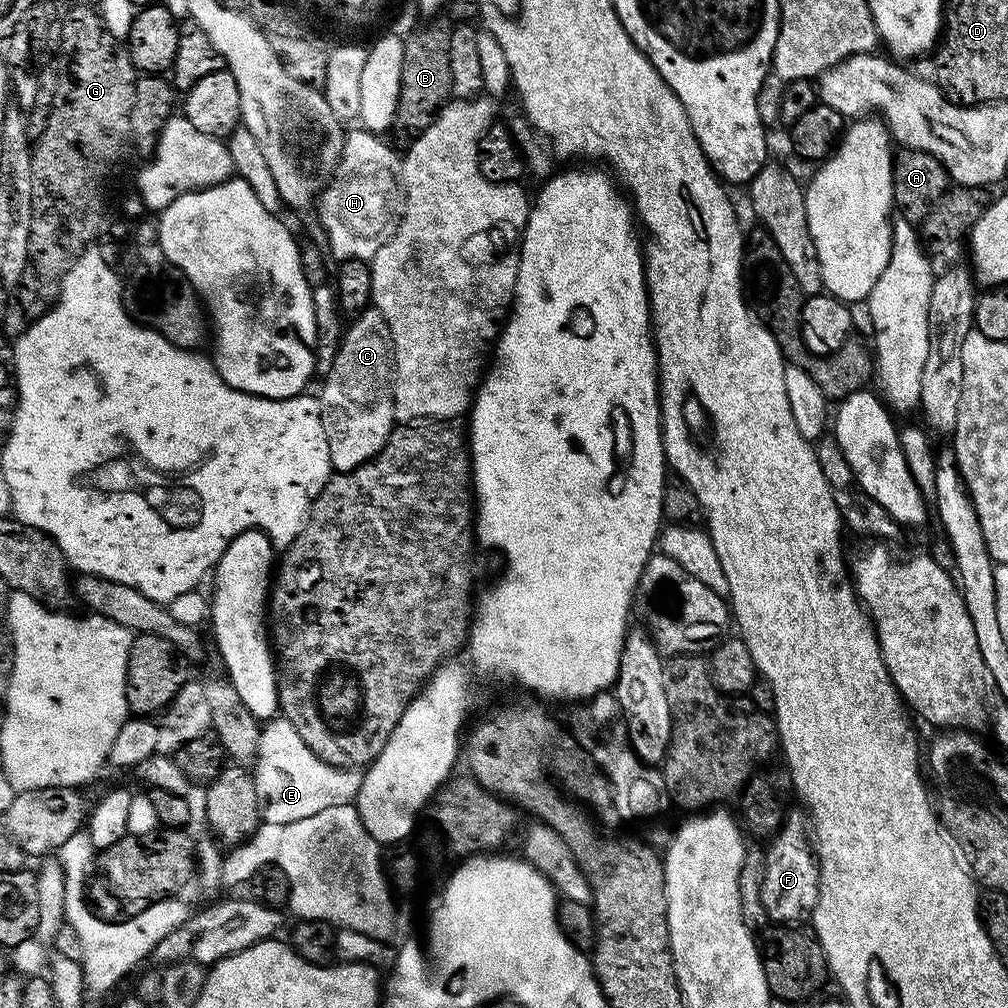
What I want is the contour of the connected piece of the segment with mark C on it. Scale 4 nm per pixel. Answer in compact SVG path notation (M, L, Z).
M369 306L355 317L356 320L352 325L350 323L343 329L343 336L340 337L340 345L337 346L337 353L334 354L333 366L331 366L327 375L323 377L320 392L318 391L318 399L320 401L320 417L322 418L322 430L326 430L326 438L330 446L330 462L336 472L349 472L358 466L362 466L367 460L373 460L382 450L382 446L386 446L386 438L390 438L394 425L397 423L394 414L394 394L392 393L392 385L394 383L394 353L392 351L392 335L386 326L386 322L382 318L382 314L375 306Z

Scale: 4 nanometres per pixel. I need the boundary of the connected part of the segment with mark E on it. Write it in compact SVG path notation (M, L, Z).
M283 716L273 717L263 725L259 738L259 750L256 753L252 773L255 778L255 788L258 790L261 821L274 825L274 828L284 827L290 822L298 822L301 818L310 818L311 815L329 809L330 806L353 803L363 780L357 769L334 768L322 762L306 746L301 735L294 730L289 720Z

